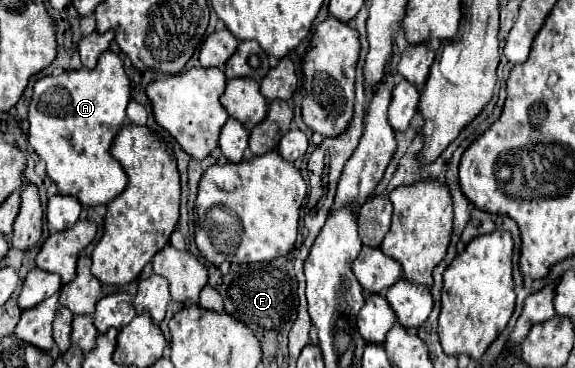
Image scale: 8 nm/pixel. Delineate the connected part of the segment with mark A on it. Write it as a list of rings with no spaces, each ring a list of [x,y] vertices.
[[[110,49],[100,55],[98,65],[92,71],[64,71],[62,75],[48,75],[34,83],[28,115],[28,141],[36,155],[46,161],[46,173],[62,193],[50,197],[46,205],[46,219],[52,231],[62,231],[76,223],[82,205],[94,207],[110,203],[126,189],[126,173],[108,153],[108,147],[124,125],[128,101],[130,79],[124,73],[120,55]]]

